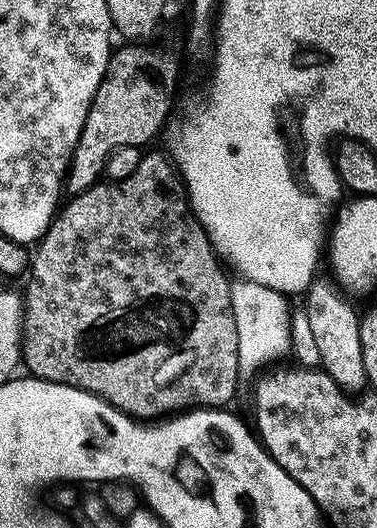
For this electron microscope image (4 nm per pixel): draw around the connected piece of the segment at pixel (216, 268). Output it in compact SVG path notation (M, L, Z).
M156 152L153 156L145 155L140 162L140 168L134 174L130 174L130 178L118 180L115 182L101 182L89 192L83 192L75 197L71 202L63 207L63 210L52 221L52 225L48 227L48 232L44 235L44 239L40 241L34 252L34 259L31 261L30 279L32 285L28 288L28 296L26 292L26 307L24 309L24 358L23 363L29 368L31 375L37 380L48 380L52 384L68 384L72 388L77 388L83 392L89 392L92 396L98 396L101 400L105 400L112 407L125 412L127 416L133 417L141 422L156 422L161 418L171 417L173 414L183 414L189 410L224 410L229 407L228 404L236 396L242 384L242 377L239 368L239 340L238 327L235 322L234 306L231 300L231 286L233 281L230 279L229 273L226 271L225 265L219 256L216 255L216 248L210 242L210 238L206 234L206 230L200 225L200 219L193 214L192 206L188 203L188 194L181 181L180 173L173 161L167 155L162 156Z

